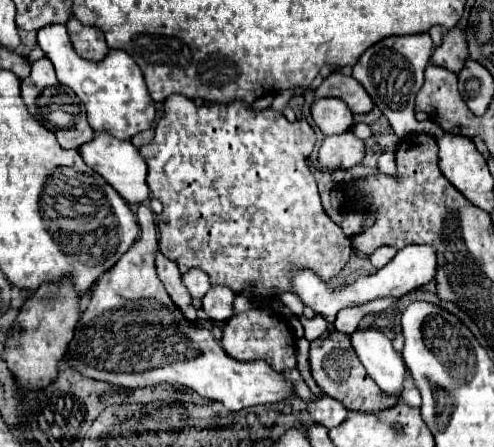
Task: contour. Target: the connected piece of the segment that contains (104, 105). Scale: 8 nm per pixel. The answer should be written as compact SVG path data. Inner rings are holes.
M50 24L38 30L38 46L56 68L58 80L72 88L88 112L88 122L94 130L110 132L120 140L130 140L134 134L148 130L154 122L154 100L150 98L138 64L122 50L110 50L102 62L80 58L68 38L64 24Z

